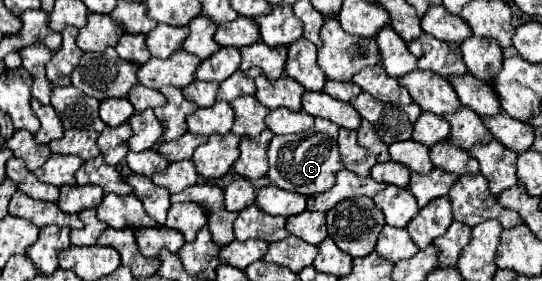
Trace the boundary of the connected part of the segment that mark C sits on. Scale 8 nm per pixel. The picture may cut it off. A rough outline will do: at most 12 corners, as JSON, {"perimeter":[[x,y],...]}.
{"perimeter":[[338,126],[274,136],[270,182],[304,196],[326,192],[342,170]]}

